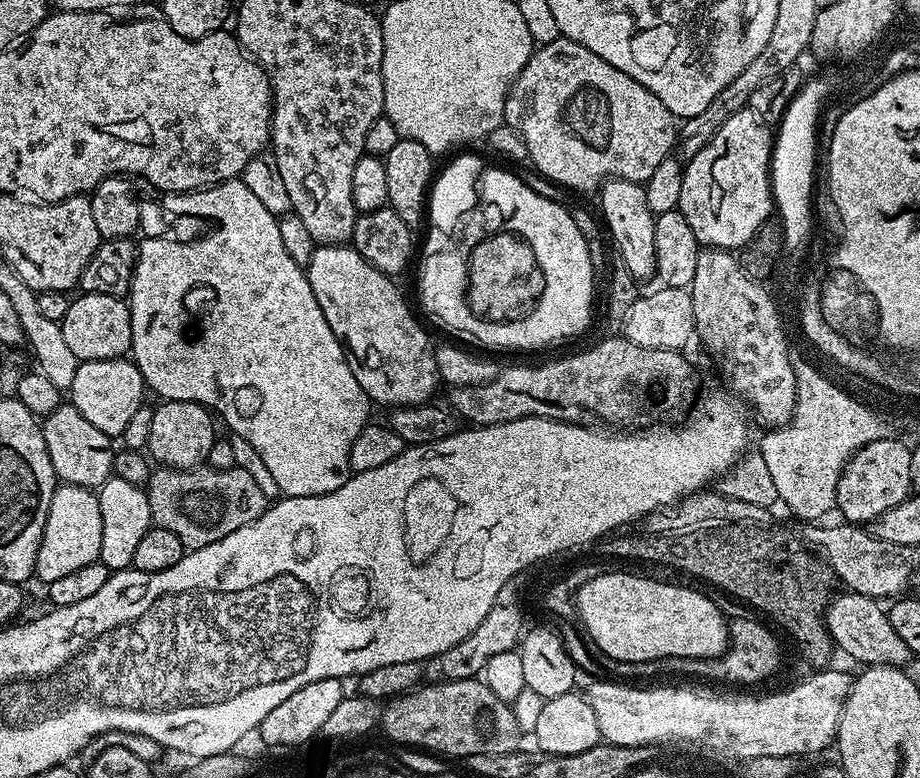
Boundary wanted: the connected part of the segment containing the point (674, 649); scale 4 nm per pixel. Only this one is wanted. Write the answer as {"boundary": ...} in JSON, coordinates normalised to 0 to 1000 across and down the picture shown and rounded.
{"boundary":[[[660,733],[654,739],[637,748],[626,761],[625,785],[635,801],[638,821],[648,826],[661,848],[676,851],[702,851],[715,846],[767,846],[777,848],[791,834],[792,798],[787,798],[783,781],[770,766],[742,756],[739,751],[721,751],[704,740],[690,740],[687,735]]]}

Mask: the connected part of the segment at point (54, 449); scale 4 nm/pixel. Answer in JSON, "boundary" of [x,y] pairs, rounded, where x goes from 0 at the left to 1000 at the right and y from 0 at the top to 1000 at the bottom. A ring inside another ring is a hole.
{"boundary":[[[66,517],[57,531],[46,540],[50,563],[50,584],[54,584],[54,599],[59,599],[62,618],[107,630],[122,611],[124,585],[123,562],[111,558],[107,548],[101,548],[77,517]]]}

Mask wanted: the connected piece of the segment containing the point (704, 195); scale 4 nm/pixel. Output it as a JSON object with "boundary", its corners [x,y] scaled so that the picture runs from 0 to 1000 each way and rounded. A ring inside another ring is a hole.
{"boundary":[[[815,138],[802,141],[798,147],[793,147],[793,152],[789,152],[789,157],[785,157],[785,167],[780,167],[780,172],[776,172],[776,177],[772,177],[772,183],[767,183],[767,188],[763,193],[759,193],[759,198],[754,198],[752,206],[743,211],[743,228],[741,229],[741,249],[739,251],[738,271],[746,280],[746,285],[750,285],[750,296],[754,296],[754,306],[766,320],[770,321],[803,321],[809,317],[811,311],[815,311],[815,306],[820,306],[820,301],[824,296],[824,290],[828,290],[828,285],[833,285],[841,272],[841,253],[839,249],[839,193],[841,189],[841,165],[840,161],[834,159],[828,152],[824,152],[824,147],[820,147],[820,141]]]}

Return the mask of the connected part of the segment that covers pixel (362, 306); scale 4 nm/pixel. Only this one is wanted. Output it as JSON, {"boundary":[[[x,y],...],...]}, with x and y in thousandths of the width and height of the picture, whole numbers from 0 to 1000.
{"boundary":[[[378,314],[347,315],[333,348],[337,373],[341,373],[341,383],[346,383],[346,393],[350,393],[350,404],[354,404],[359,424],[363,424],[367,440],[374,446],[380,476],[385,476],[385,486],[389,486],[389,496],[393,496],[401,515],[405,521],[422,519],[423,526],[466,518],[473,510],[470,508],[476,495],[472,442],[465,438],[464,424],[452,413],[438,378],[430,371],[432,361],[407,347],[407,342],[402,342],[402,337],[398,337],[398,332],[393,332],[393,326]]]}

